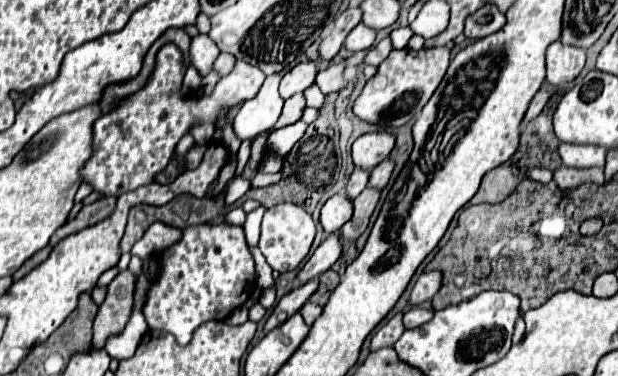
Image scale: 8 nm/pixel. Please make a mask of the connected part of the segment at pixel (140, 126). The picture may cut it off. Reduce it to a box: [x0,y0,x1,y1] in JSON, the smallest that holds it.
[82,46,266,196]

